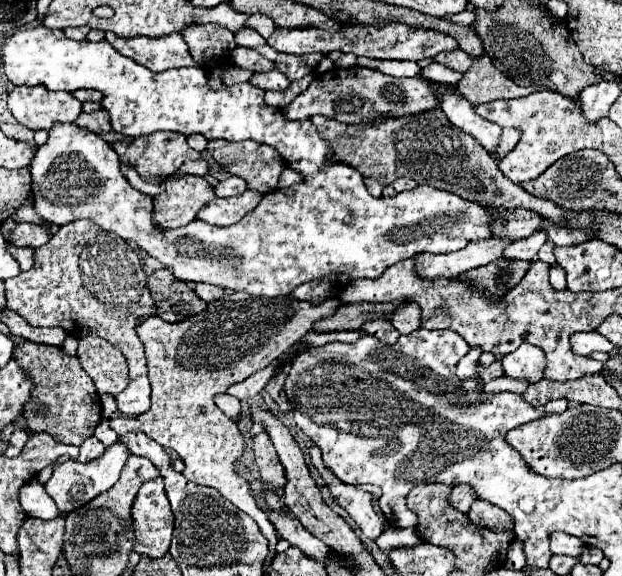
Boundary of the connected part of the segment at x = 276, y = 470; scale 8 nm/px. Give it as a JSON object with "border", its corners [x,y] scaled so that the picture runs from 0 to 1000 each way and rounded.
{"border":[[[416,752],[407,762],[407,783],[413,797],[413,811],[420,828],[436,842],[436,845],[455,845],[458,825],[455,825],[455,807],[445,797],[445,783],[439,769],[429,762],[429,752]]]}

